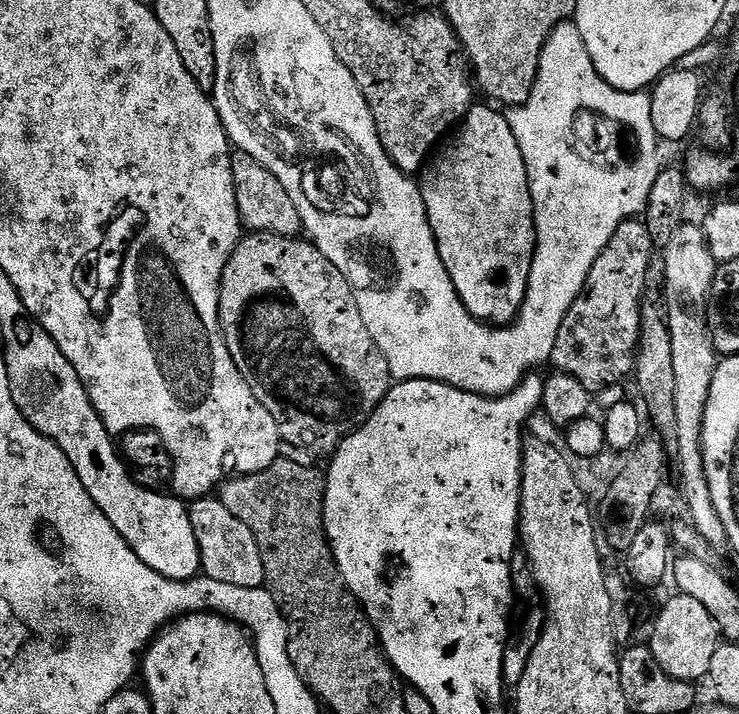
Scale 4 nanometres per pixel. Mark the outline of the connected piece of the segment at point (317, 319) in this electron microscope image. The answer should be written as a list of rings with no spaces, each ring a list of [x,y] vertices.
[[[273,232],[245,235],[236,245],[220,274],[220,333],[234,358],[234,366],[246,378],[254,398],[270,410],[280,427],[285,445],[327,457],[336,451],[349,432],[360,427],[386,398],[394,383],[390,366],[382,358],[382,350],[366,330],[356,305],[350,282],[342,278],[342,270],[304,238],[279,236]]]

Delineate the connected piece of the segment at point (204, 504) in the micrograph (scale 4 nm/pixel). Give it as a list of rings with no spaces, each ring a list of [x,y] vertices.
[[[201,498],[191,501],[188,517],[194,526],[194,538],[200,551],[200,566],[203,575],[214,578],[214,582],[230,582],[230,586],[247,588],[264,587],[264,563],[258,554],[258,542],[243,522],[238,522],[219,498]]]

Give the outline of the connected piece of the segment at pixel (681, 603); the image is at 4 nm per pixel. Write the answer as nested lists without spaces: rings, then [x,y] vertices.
[[[672,594],[661,606],[660,613],[652,624],[650,647],[656,666],[664,670],[670,678],[699,682],[698,680],[703,681],[707,677],[710,658],[714,658],[714,650],[721,640],[714,618],[710,618],[702,602],[689,596]]]

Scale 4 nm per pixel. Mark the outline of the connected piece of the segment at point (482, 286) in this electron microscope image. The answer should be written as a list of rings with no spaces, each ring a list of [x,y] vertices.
[[[473,103],[464,115],[458,127],[429,155],[425,165],[418,173],[418,183],[422,202],[426,206],[426,218],[430,222],[430,230],[434,234],[434,242],[438,246],[438,254],[442,258],[442,266],[446,266],[446,274],[450,274],[450,282],[454,282],[454,290],[458,298],[466,306],[466,310],[476,320],[493,326],[507,326],[516,318],[528,289],[528,271],[532,269],[532,253],[536,249],[536,223],[532,217],[532,195],[528,185],[528,167],[522,158],[522,150],[518,150],[518,142],[514,138],[514,130],[510,130],[510,122],[503,111],[489,106],[487,103]]]

